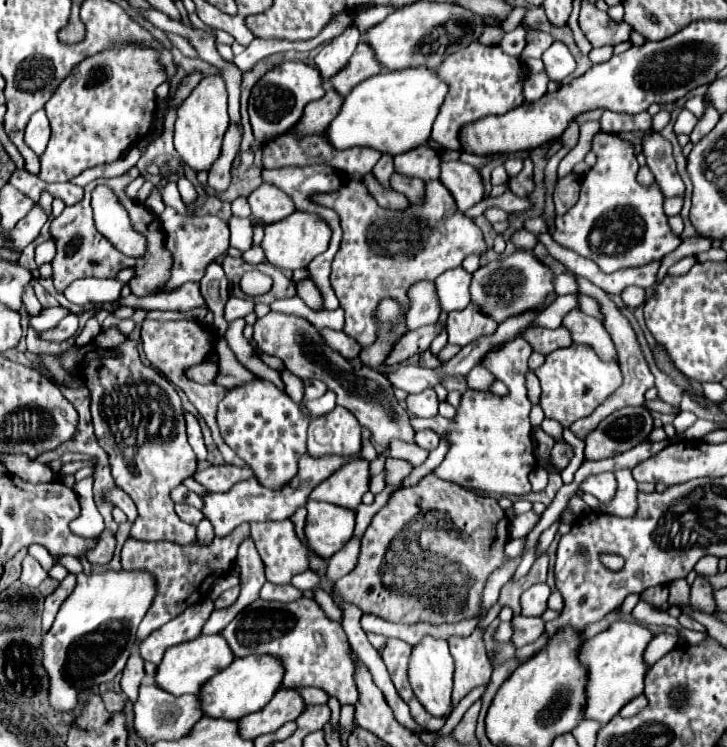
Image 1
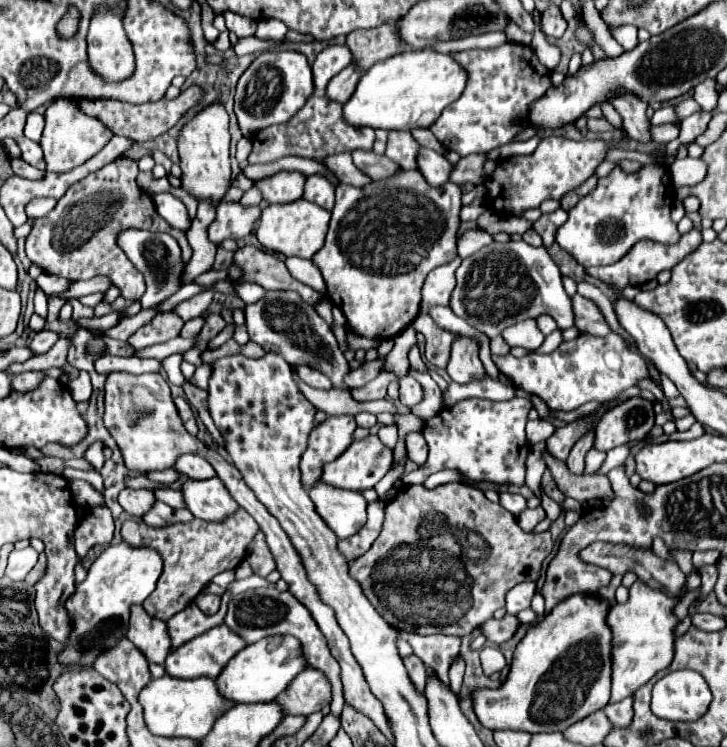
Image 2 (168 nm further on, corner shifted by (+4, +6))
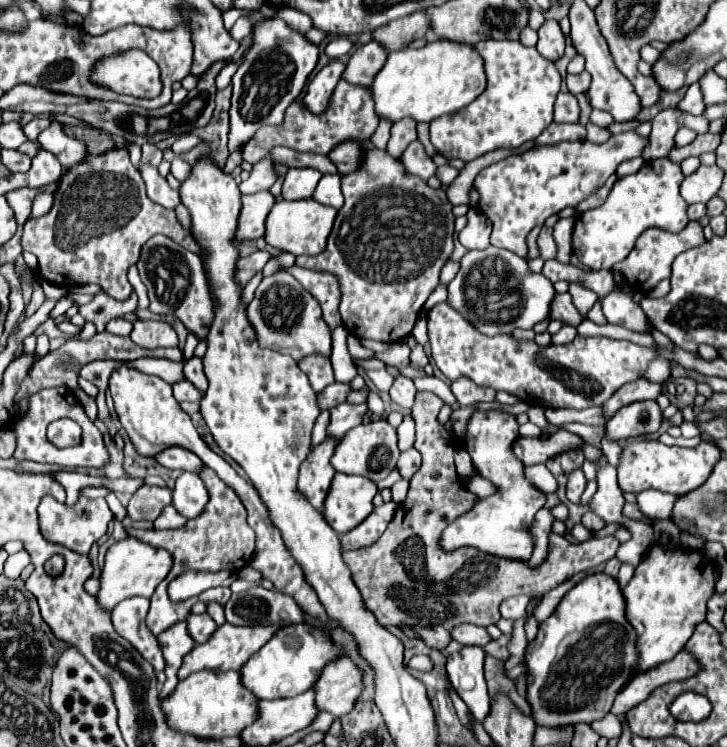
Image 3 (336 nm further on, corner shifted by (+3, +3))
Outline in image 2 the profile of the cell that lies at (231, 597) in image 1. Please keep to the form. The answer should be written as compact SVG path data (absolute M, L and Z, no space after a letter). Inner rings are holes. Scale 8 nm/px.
M199 594L195 598L195 604L199 606L199 610L203 614L215 614L219 610L219 604L221 604L221 598L219 596L213 596L213 594Z

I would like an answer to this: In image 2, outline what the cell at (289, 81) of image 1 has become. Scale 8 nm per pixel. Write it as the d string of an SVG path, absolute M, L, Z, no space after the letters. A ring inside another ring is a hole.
M295 50L281 52L263 52L257 56L243 76L237 82L235 92L235 116L239 128L245 138L263 130L263 126L273 126L279 122L287 122L287 118L295 116L295 110L303 106L305 98L313 94L313 74L307 58Z

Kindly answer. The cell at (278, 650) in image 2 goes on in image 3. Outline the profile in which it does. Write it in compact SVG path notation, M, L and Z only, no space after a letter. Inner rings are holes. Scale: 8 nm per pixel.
M288 625L274 633L274 637L256 651L240 669L242 685L258 699L284 699L306 693L318 679L322 667L340 657L334 643L312 625Z

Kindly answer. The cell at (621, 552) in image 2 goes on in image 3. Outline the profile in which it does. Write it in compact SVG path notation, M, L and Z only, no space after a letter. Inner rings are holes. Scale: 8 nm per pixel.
M420 391L416 395L412 407L412 417L416 421L414 447L420 451L422 465L410 479L408 495L374 545L342 553L366 607L378 621L384 627L408 627L428 647L438 651L448 647L452 641L450 633L456 625L472 623L488 627L500 619L500 603L504 599L512 595L540 597L580 571L596 571L616 557L620 547L616 537L570 543L564 537L550 533L548 557L538 567L530 567L526 561L508 561L472 547L454 551L440 549L440 533L478 501L478 497L458 479L452 437L448 437L446 427L436 419L442 405L444 401L430 391Z

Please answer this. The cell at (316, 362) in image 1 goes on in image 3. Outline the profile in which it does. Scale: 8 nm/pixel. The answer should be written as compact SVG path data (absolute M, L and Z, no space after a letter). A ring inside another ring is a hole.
M276 271L274 275L262 279L246 311L252 327L256 329L256 337L260 337L260 345L290 355L294 361L300 361L312 353L330 357L330 329L322 319L320 305L308 291L302 289L302 285L290 273Z

